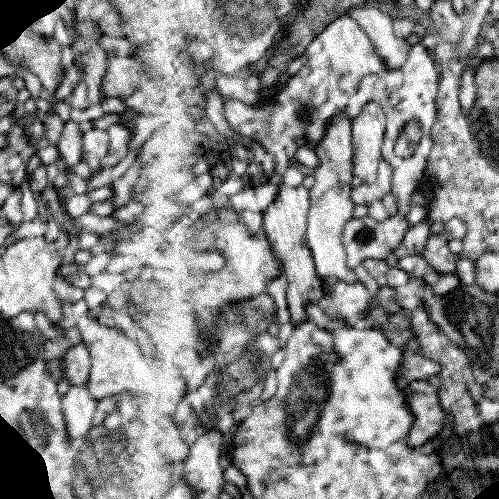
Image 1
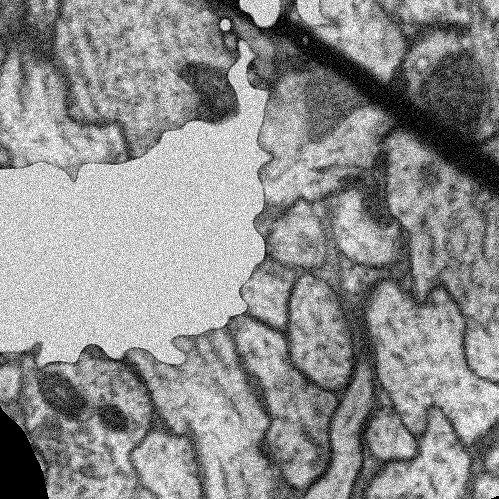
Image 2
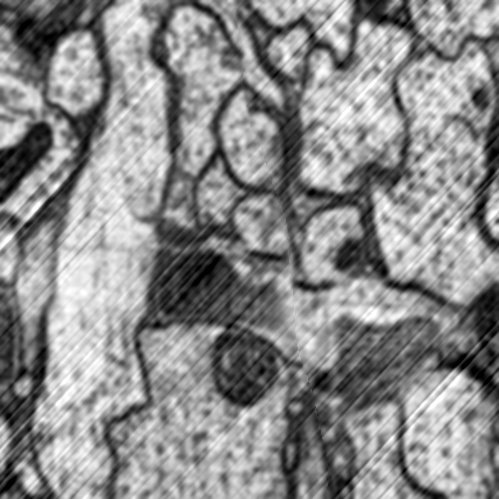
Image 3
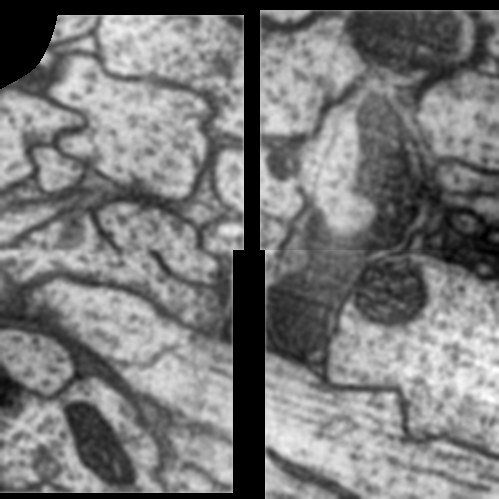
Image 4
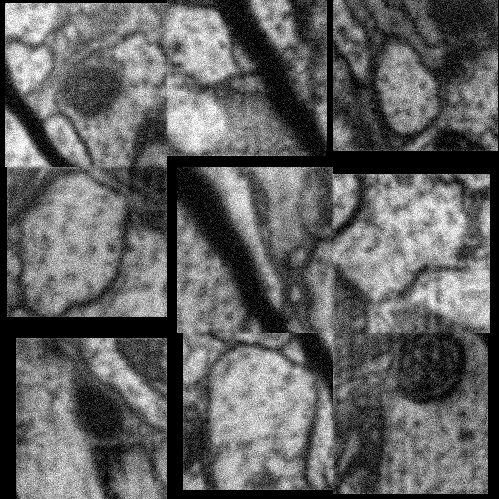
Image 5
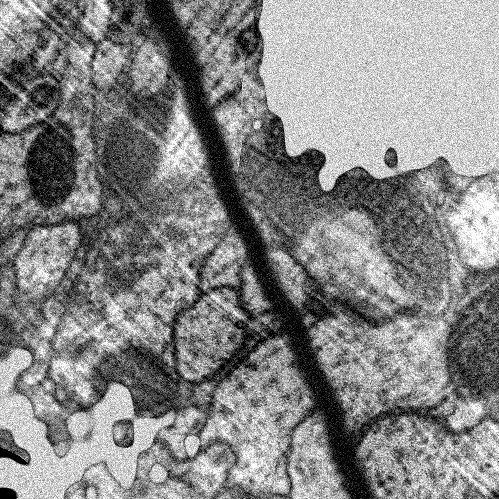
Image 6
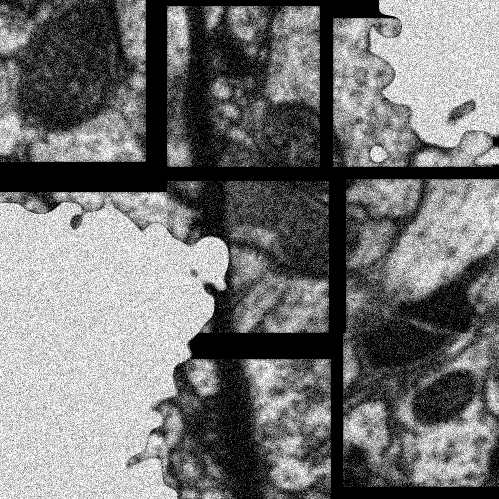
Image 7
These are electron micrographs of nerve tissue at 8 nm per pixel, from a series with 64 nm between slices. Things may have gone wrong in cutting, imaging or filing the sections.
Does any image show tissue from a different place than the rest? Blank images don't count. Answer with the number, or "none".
1

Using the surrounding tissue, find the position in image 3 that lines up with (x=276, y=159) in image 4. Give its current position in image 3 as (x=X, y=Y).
(x=351, y=253)

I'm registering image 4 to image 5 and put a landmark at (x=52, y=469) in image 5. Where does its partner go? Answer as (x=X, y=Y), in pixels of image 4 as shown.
(x=228, y=385)

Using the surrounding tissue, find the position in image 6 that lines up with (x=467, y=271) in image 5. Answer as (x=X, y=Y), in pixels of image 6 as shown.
(x=337, y=299)

